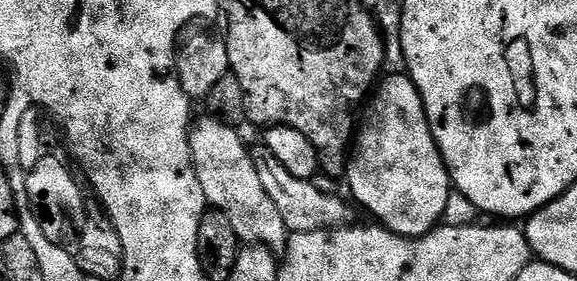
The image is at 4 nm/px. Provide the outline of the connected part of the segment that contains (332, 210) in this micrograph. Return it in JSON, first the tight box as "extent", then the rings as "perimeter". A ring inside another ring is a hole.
{"extent":[250,145,352,232],"perimeter":[[[265,145],[252,146],[250,153],[253,165],[257,165],[257,173],[261,176],[261,185],[265,185],[265,193],[273,197],[273,205],[277,205],[281,212],[288,232],[323,231],[327,227],[345,227],[352,222],[352,204],[346,198],[343,200],[339,195],[318,191],[312,180],[293,177],[293,173],[289,173],[289,169],[285,169],[285,165],[281,165],[281,161],[277,161],[277,157],[273,157],[273,153]]]}

